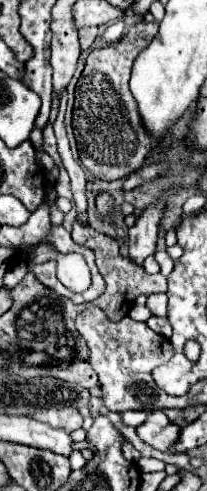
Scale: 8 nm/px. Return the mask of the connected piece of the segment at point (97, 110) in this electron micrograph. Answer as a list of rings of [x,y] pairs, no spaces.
[[[138,22],[128,28],[116,44],[92,50],[86,58],[84,72],[76,84],[74,102],[74,136],[78,142],[78,154],[82,166],[100,180],[116,180],[138,170],[144,164],[144,156],[152,150],[152,140],[140,124],[138,104],[130,94],[128,80],[134,58],[156,36],[158,22]]]

